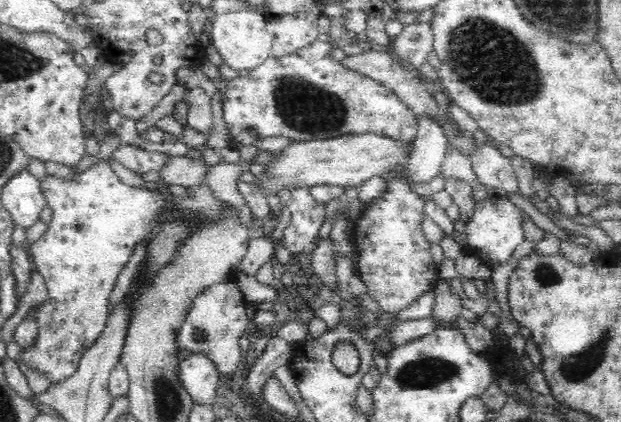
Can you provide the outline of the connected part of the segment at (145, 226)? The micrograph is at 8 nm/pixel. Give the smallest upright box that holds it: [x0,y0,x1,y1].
[18,160,168,385]

